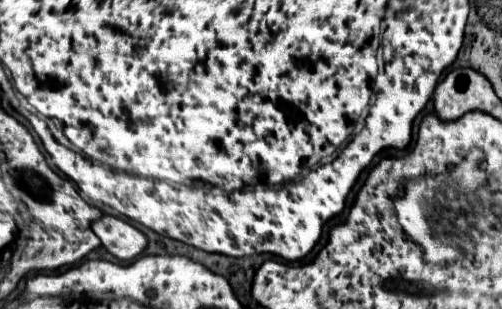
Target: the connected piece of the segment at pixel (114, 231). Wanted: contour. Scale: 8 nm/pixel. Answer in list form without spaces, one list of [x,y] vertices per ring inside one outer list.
[[[111,215],[93,221],[91,229],[101,239],[101,245],[121,261],[133,261],[147,247],[147,237],[141,231]]]

